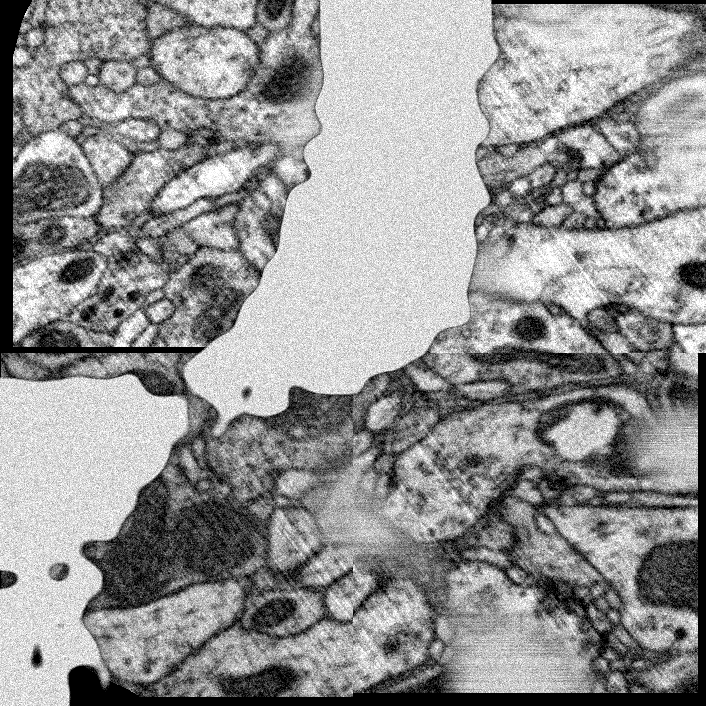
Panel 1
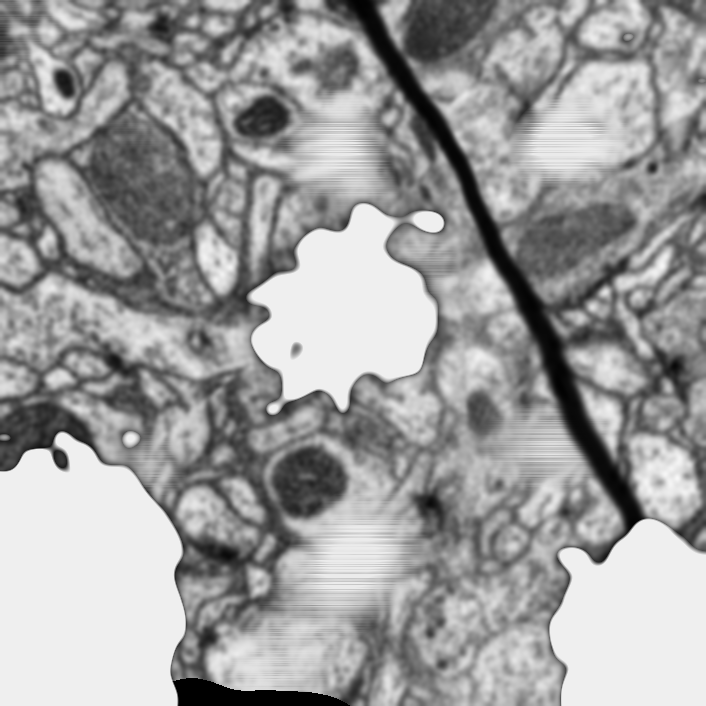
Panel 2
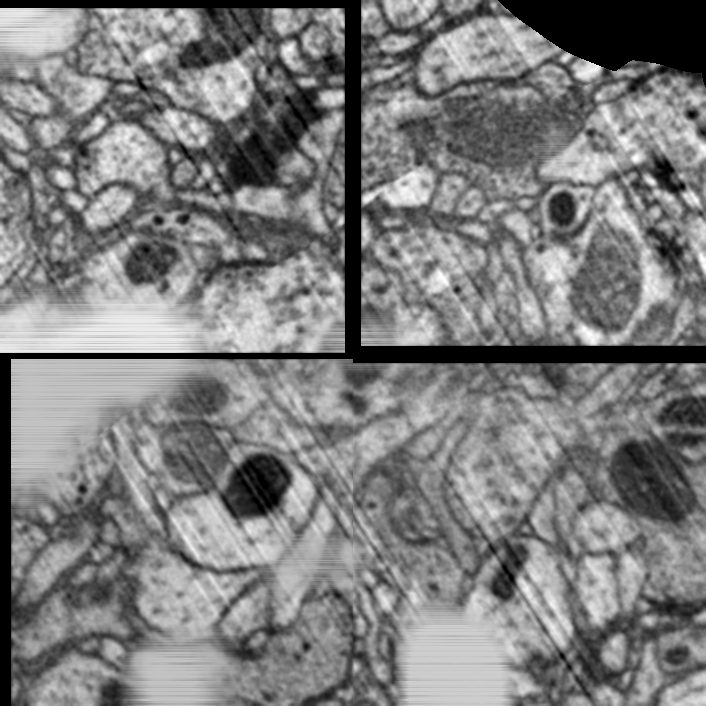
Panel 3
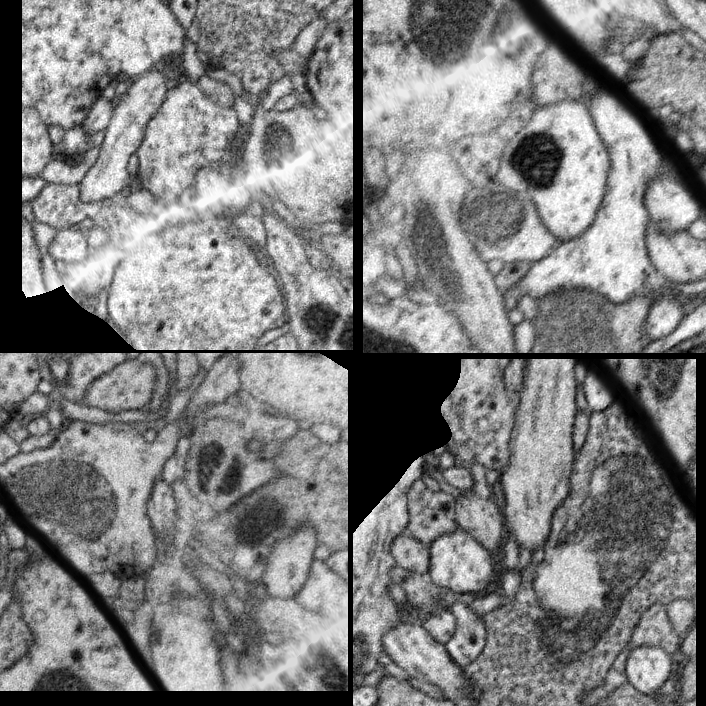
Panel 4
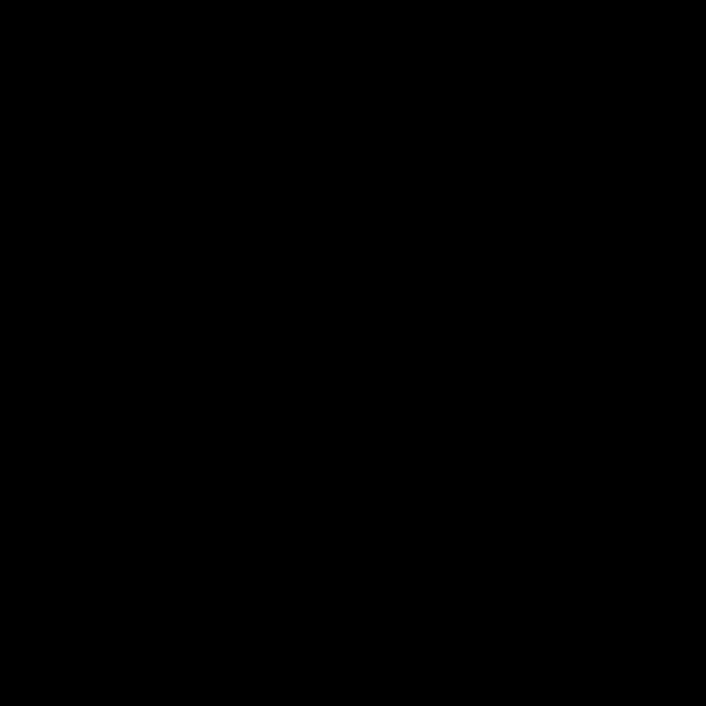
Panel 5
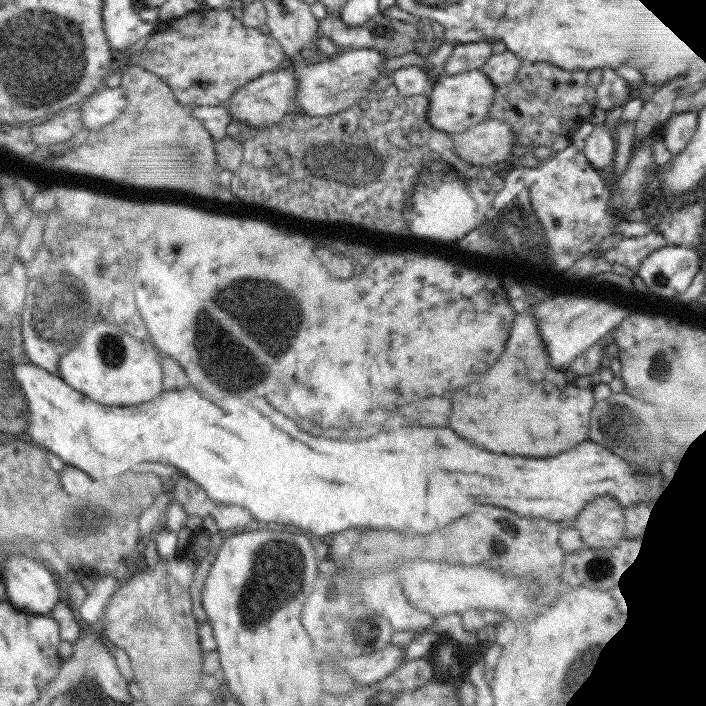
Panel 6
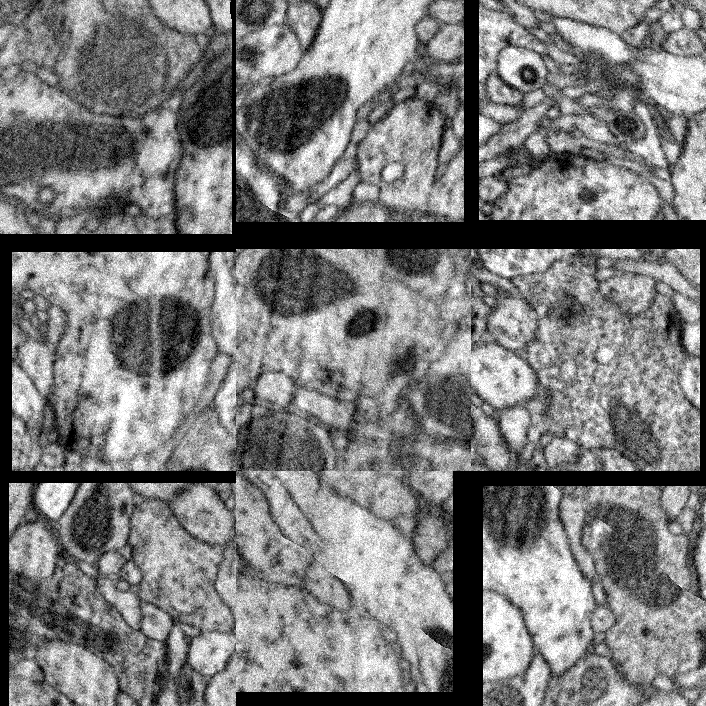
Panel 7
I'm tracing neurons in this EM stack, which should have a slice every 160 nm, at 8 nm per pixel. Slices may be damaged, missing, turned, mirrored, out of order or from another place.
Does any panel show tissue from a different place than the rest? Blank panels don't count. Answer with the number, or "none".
1

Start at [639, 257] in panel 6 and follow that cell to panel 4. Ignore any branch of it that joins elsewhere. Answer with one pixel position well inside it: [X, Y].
[620, 543]

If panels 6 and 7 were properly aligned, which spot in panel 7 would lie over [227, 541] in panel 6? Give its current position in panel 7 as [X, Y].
[291, 167]

